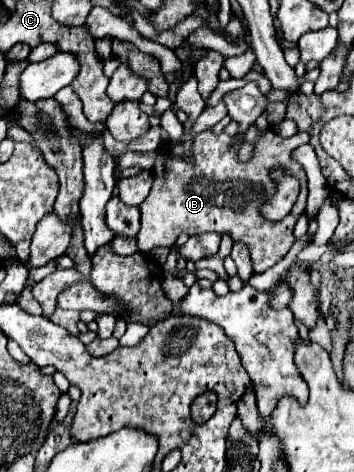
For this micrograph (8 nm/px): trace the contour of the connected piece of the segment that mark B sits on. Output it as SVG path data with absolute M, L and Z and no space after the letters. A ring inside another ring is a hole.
M251 126L245 140L255 142L255 154L249 162L239 162L237 150L241 144L235 142L235 138L227 134L215 136L213 130L205 130L199 136L195 136L191 148L193 162L175 158L169 152L157 152L155 170L163 168L163 178L155 178L151 194L139 206L141 210L141 230L137 234L139 250L147 254L153 248L169 248L183 232L189 236L217 232L229 234L233 242L243 242L249 248L255 272L260 273L271 268L295 243L293 228L299 216L305 212L307 176L303 168L291 158L291 154L297 146L307 144L309 138L311 136L307 132L297 132L291 138L283 138L271 130L259 136L255 126ZM275 164L287 166L287 170L291 170L291 174L301 180L301 192L289 216L285 216L279 222L269 222L261 218L259 206L273 192L269 168Z

